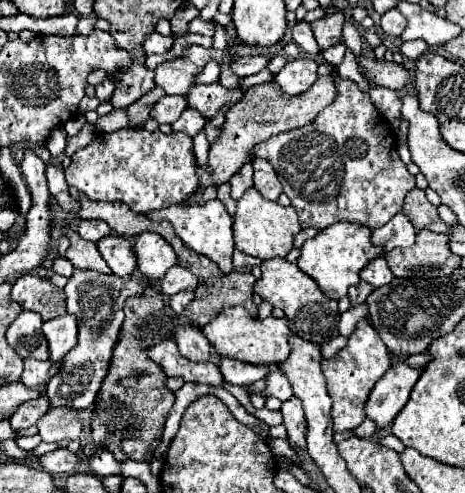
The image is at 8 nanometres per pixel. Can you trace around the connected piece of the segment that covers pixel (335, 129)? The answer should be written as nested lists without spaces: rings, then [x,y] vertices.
[[[336,77],[336,101],[330,103],[326,109],[322,109],[312,123],[270,137],[268,141],[260,143],[254,149],[254,155],[272,163],[280,183],[284,185],[284,193],[288,195],[292,207],[298,213],[300,225],[314,227],[318,231],[338,221],[358,223],[368,229],[382,227],[396,213],[402,211],[404,195],[416,187],[414,175],[408,173],[404,161],[396,151],[396,135],[392,127],[382,119],[382,115],[372,105],[370,97],[354,81],[340,77]]]

